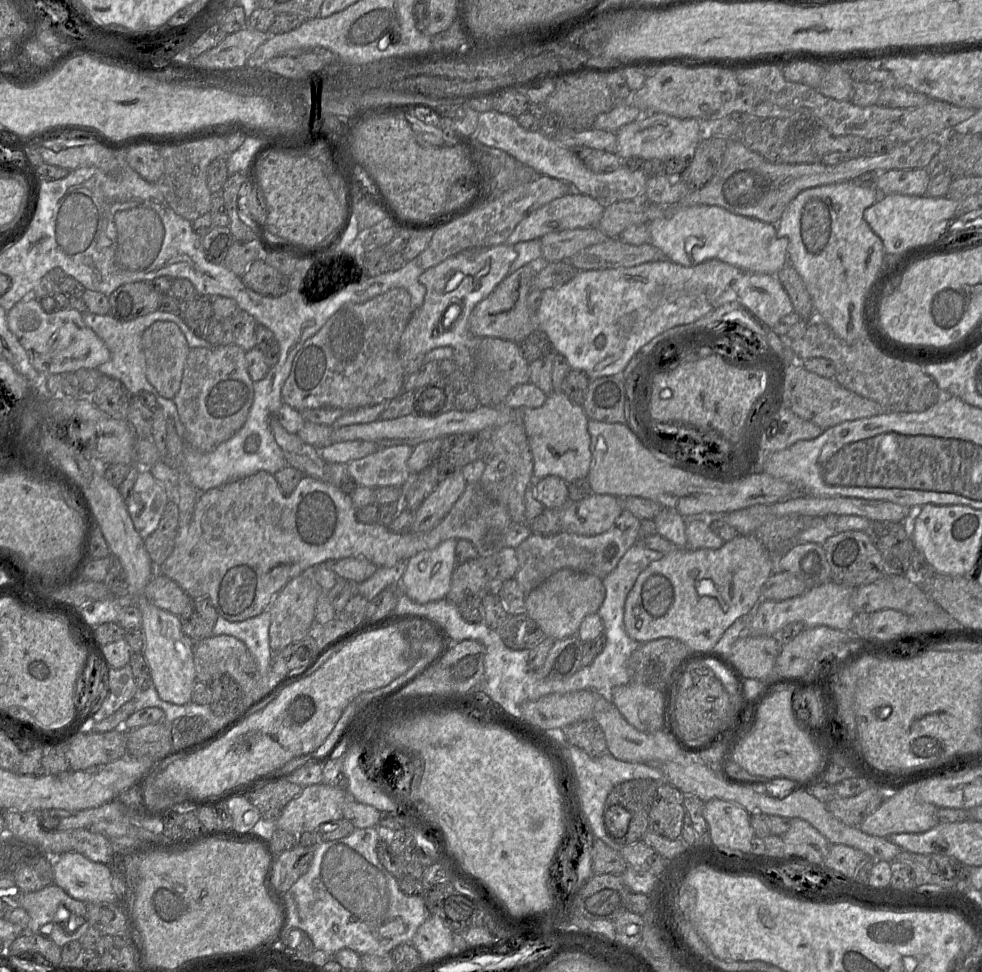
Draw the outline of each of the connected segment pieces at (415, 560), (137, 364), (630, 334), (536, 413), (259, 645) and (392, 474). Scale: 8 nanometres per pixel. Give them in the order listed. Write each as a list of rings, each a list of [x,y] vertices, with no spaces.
[[[451,538],[407,560],[401,587],[411,600],[425,604],[446,597],[457,565],[456,544],[457,539]]]
[[[156,310],[147,315],[138,317],[130,321],[119,321],[110,314],[98,315],[88,311],[83,314],[84,323],[91,328],[100,337],[110,351],[110,359],[97,367],[102,375],[106,375],[122,382],[130,396],[136,396],[141,392],[149,392],[153,394],[167,420],[172,420],[178,435],[184,439],[185,427],[182,424],[176,404],[173,399],[164,398],[159,394],[155,387],[148,381],[145,373],[145,355],[142,350],[142,335],[143,332],[156,321],[170,321],[175,323],[186,337],[187,343],[191,349],[193,348],[208,348],[214,347],[206,340],[196,336],[193,331],[181,320],[177,314],[171,314]]]
[[[666,259],[657,262],[647,262],[632,267],[578,271],[567,283],[542,291],[541,304],[536,312],[537,328],[547,334],[554,351],[566,357],[571,369],[583,371],[590,380],[595,380],[605,376],[621,375],[631,358],[654,337],[675,326],[693,323],[718,307],[730,302],[737,302],[745,308],[748,308],[770,327],[774,327],[782,317],[794,311],[788,293],[775,274],[747,272],[720,260],[709,260],[695,266],[686,267]]]
[[[553,390],[541,407],[521,409],[518,413],[533,456],[534,481],[546,476],[558,476],[567,483],[587,478],[592,459],[591,438],[582,405],[571,402],[562,391]]]
[[[268,610],[244,621],[231,622],[219,616],[212,635],[231,635],[242,641],[254,657],[260,675],[269,677],[269,665],[274,655],[269,645],[270,613]]]
[[[407,444],[380,446],[374,453],[347,463],[346,471],[361,486],[402,487],[412,479],[407,466],[412,452],[413,447]]]

